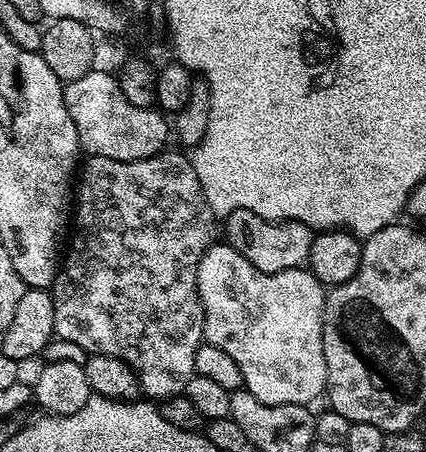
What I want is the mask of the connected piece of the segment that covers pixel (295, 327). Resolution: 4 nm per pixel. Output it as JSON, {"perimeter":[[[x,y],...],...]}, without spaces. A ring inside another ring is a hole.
{"perimeter":[[[213,245],[204,252],[198,265],[198,289],[204,310],[204,338],[234,357],[238,369],[242,369],[243,390],[254,393],[266,405],[312,405],[319,395],[321,398],[325,394],[328,374],[322,333],[326,287],[311,270],[266,273],[250,265],[231,245]]]}

